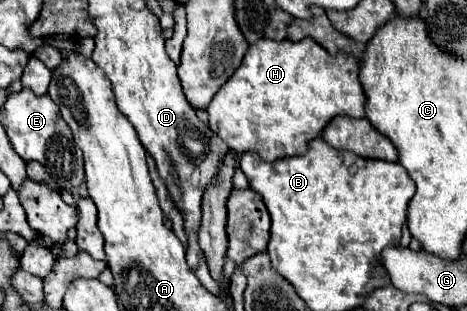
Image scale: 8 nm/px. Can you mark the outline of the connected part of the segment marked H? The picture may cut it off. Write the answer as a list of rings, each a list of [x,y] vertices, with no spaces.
[[[264,38],[248,48],[240,68],[212,98],[208,114],[210,130],[220,136],[230,150],[238,154],[246,150],[258,152],[268,162],[304,154],[310,140],[322,130],[322,138],[334,148],[350,150],[362,158],[394,162],[398,158],[396,146],[362,118],[366,114],[364,104],[366,98],[362,94],[358,60],[354,56],[346,56],[346,52],[330,56],[310,38],[298,42],[272,42]]]

